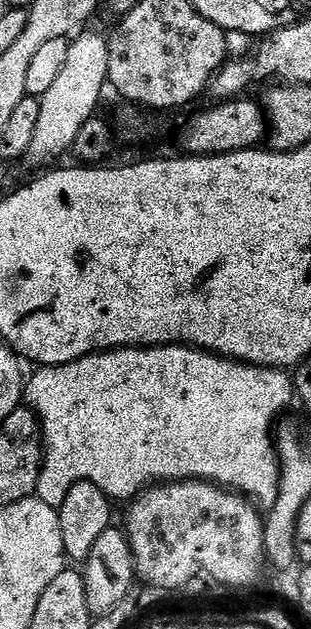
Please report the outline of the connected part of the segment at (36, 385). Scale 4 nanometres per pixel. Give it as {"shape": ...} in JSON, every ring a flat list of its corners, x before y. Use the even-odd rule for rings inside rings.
{"shape":[[162,344,156,348,113,348,101,352,95,352,92,356,82,356,79,360,74,360,68,364,52,364,50,366,40,367,35,370,35,373,30,373,29,379,25,384,25,404,26,407,33,409,39,415,39,424,43,428,43,469,39,472,39,481,35,487,35,495,38,496,41,502,45,502,45,506,53,506,60,508,65,502,65,494,69,494,69,490,77,482,90,482,93,486,97,486,106,494,111,497,112,501,130,502,139,495,145,488,152,487,160,482,170,482,173,480,205,480,208,484,217,484,221,488,226,488,232,492,240,493,250,498,260,509,270,510,270,508,277,502,277,494,279,493,279,454,277,451,277,440,271,431,275,428,275,419,290,406,291,400,293,404,293,397,295,396,295,385,292,377,286,371,277,368,262,368,256,364,242,364,239,360,228,360,226,356,216,356,214,352,204,352,202,348,193,348,186,344]]}

